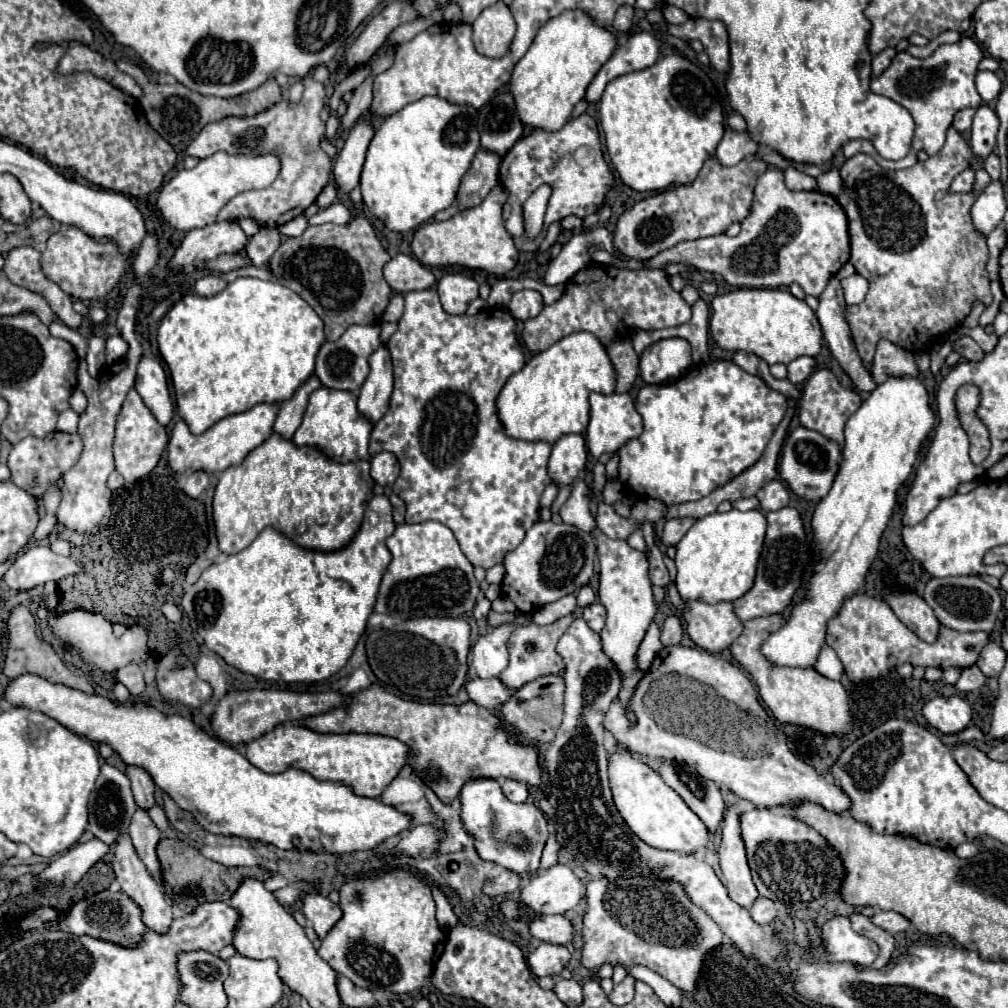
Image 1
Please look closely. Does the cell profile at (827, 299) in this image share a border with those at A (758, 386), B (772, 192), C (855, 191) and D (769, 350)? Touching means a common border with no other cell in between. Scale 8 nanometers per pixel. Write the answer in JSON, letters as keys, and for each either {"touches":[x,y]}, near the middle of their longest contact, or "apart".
{"A":"apart","B":{"touches":[826,285]},"C":{"touches":[853,341]},"D":{"touches":[820,326]}}

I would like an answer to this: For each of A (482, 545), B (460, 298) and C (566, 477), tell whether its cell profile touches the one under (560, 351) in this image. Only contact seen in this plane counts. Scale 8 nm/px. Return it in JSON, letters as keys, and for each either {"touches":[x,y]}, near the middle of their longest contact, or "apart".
{"A":{"touches":[498,417]},"B":"apart","C":{"touches":[568,433]}}

